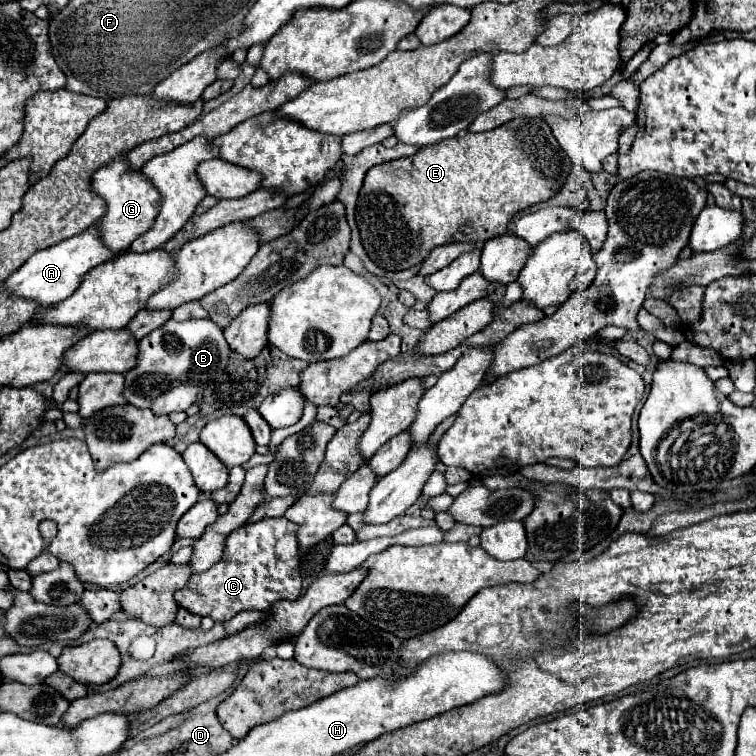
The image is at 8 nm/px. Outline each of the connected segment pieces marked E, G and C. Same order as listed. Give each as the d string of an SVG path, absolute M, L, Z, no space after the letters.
M541 117L513 119L493 131L483 133L467 131L465 135L441 141L441 145L425 147L413 157L395 159L369 169L355 207L361 243L369 259L381 269L409 269L423 263L429 251L439 245L455 241L477 243L507 233L511 217L535 203L551 199L565 183L571 169L573 163L569 161L569 155L559 147L549 125Z
M127 153L121 157L115 157L109 165L101 167L93 175L93 191L105 199L107 203L107 213L97 221L103 243L115 251L117 255L125 253L131 243L145 233L145 229L153 227L153 217L157 217L157 205L161 205L161 197L157 197L157 189L145 181L145 175L141 169L131 169Z
M285 517L277 521L257 521L243 525L227 537L223 559L205 573L195 573L183 589L175 593L181 607L195 615L209 615L213 621L229 621L241 611L267 611L279 599L301 595L297 525Z

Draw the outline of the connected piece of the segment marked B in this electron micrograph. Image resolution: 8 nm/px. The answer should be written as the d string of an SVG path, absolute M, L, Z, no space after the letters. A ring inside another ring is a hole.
M209 317L207 319L191 319L191 321L167 321L161 329L155 329L147 337L139 341L141 345L141 355L139 355L139 365L131 371L125 373L125 399L127 403L135 407L147 407L155 415L169 415L173 411L187 411L203 393L205 385L211 383L217 375L225 371L227 359L229 359L229 345L223 337L223 329L217 327Z

